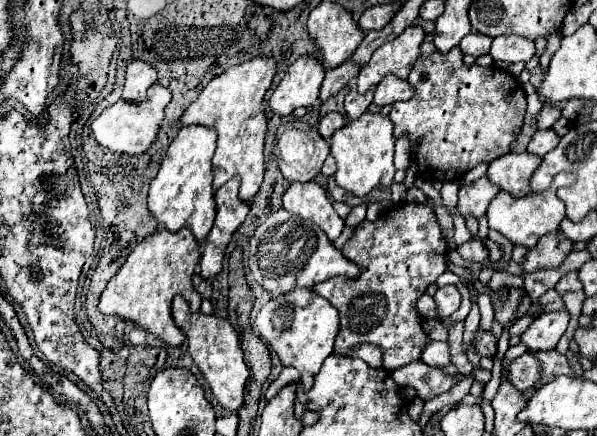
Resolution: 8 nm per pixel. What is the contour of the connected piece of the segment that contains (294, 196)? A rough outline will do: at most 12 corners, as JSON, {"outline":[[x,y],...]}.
{"outline":[[314,181],[292,183],[286,211],[314,221],[334,241],[344,221],[326,189]]}

